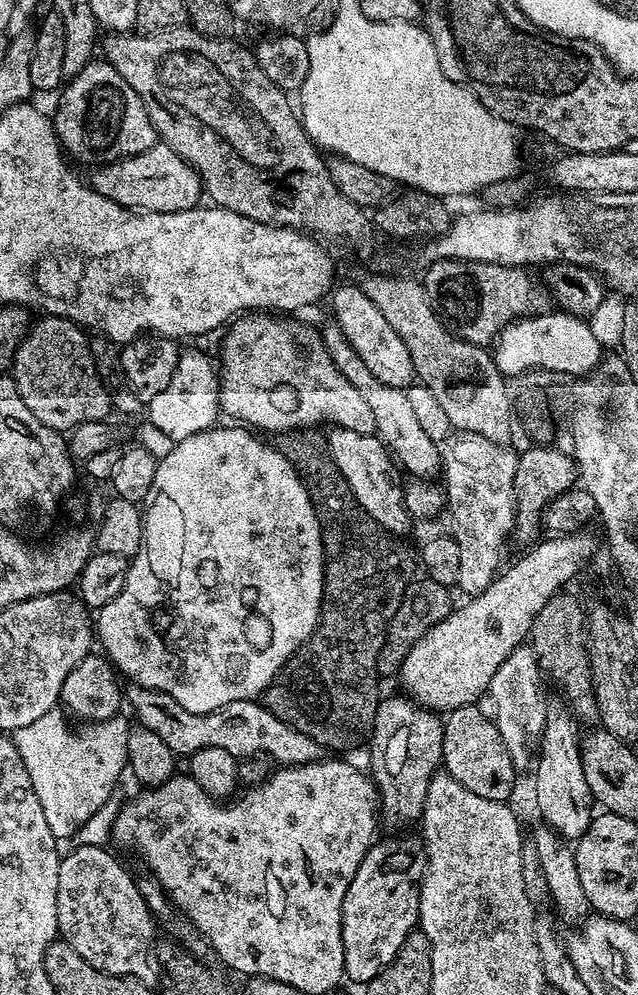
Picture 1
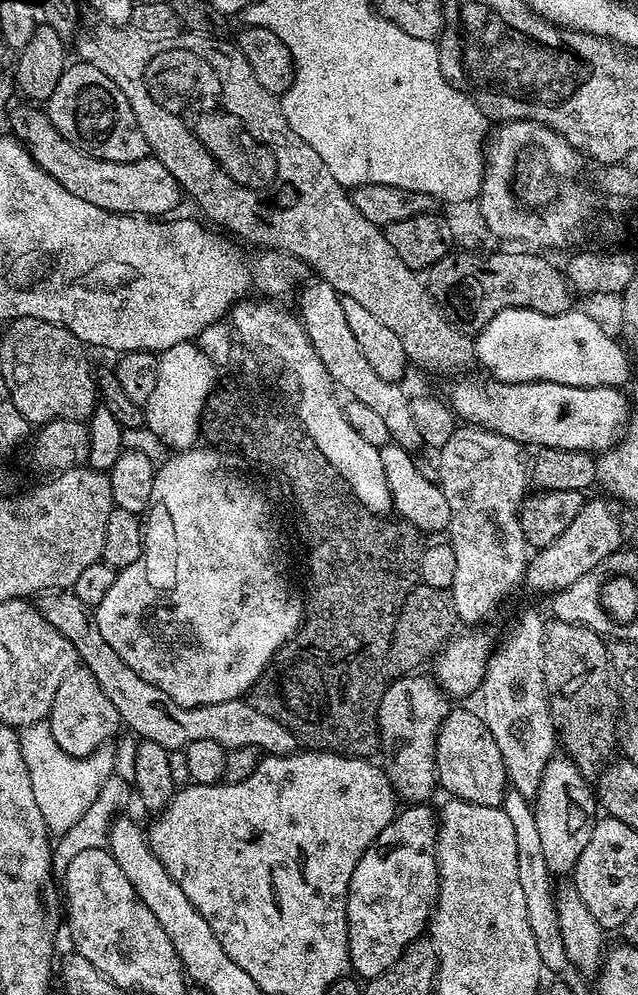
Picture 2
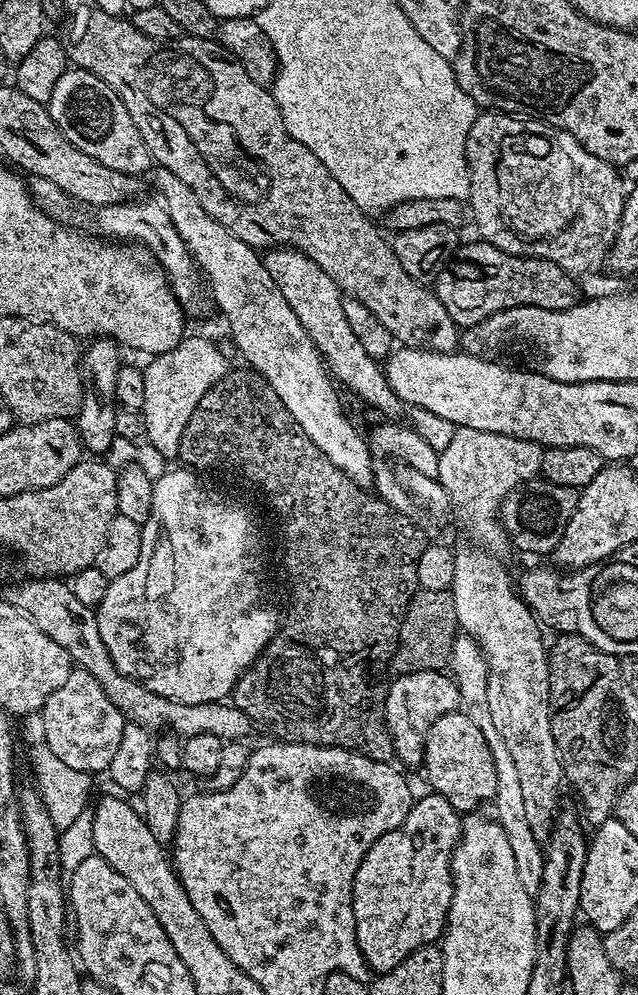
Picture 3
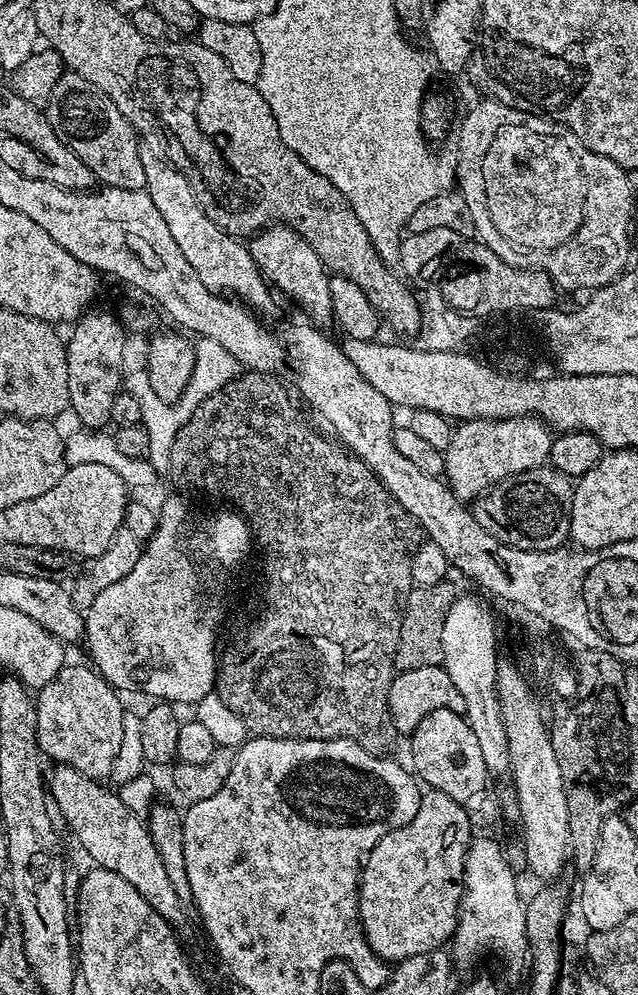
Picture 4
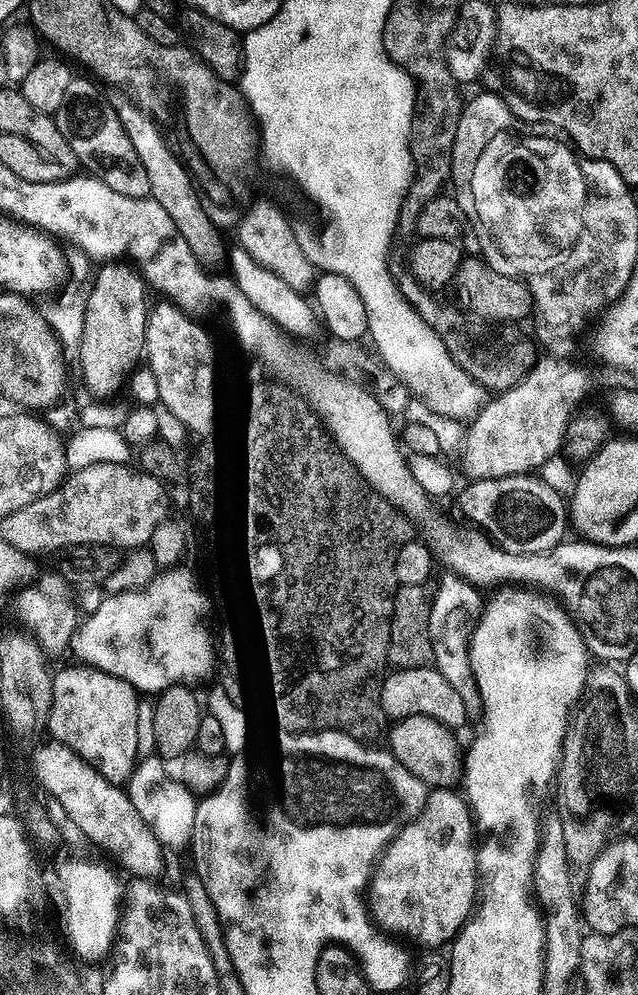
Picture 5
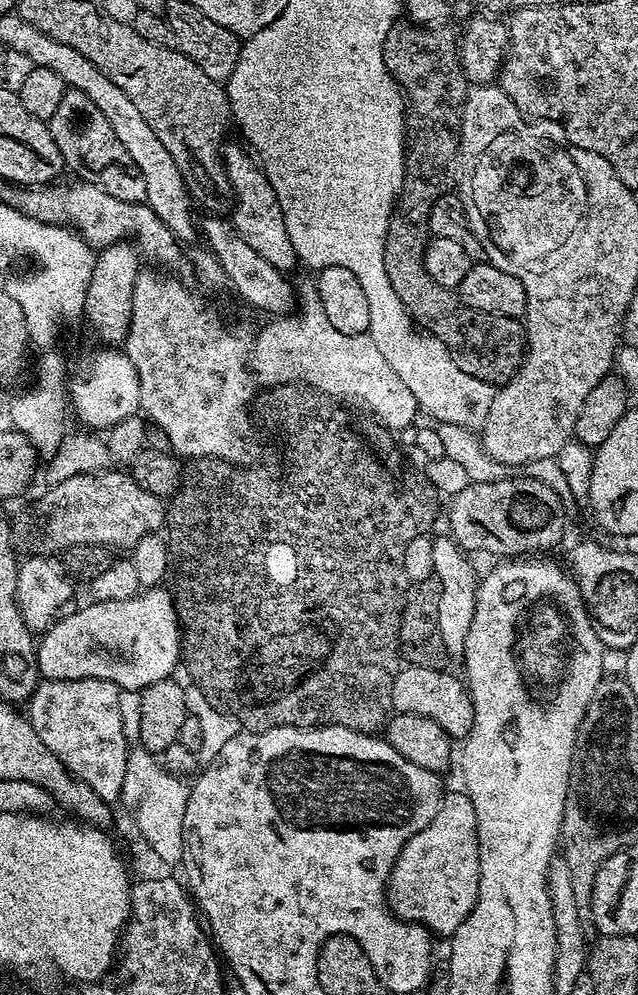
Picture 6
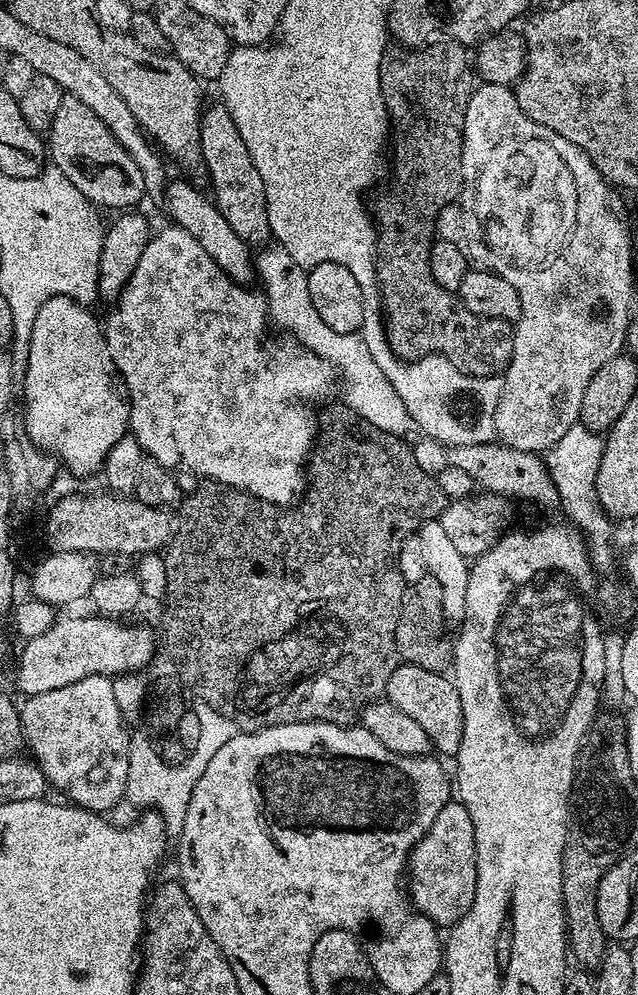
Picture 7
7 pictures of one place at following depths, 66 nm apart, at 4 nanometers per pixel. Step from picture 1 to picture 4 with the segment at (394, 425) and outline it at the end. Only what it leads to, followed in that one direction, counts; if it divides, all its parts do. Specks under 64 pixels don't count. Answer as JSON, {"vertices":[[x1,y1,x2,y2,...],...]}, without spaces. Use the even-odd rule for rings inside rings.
{"vertices":[[273,224,260,229,247,241,248,253,254,258,256,267,266,277,269,285,281,288,302,311,307,319,317,326,332,324,332,299,330,298,330,272,318,258,318,254,286,224]]}

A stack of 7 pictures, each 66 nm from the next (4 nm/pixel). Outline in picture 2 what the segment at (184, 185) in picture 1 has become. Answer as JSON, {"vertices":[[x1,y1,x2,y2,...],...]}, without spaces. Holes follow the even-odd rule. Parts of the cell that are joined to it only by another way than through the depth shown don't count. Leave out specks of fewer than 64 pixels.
{"vertices":[[28,106,32,108,16,108,13,107,10,112,10,129,11,135,24,145,24,149,32,156,32,161,46,174,53,176,60,185,66,190,70,190,70,194,74,194,78,198,86,198,86,202,94,202,94,206,98,206,107,212,118,212,121,214,135,214,138,216,147,216,149,218,163,217,163,212,168,212,182,197,182,189,177,180,169,175,169,172,161,160,155,158,145,158,143,160,135,160,134,162,110,162,109,160,100,160,96,156,89,156,78,146,74,146,74,142,70,142,66,138,62,138,62,134,55,126,48,122,47,111,38,109,36,106]]}

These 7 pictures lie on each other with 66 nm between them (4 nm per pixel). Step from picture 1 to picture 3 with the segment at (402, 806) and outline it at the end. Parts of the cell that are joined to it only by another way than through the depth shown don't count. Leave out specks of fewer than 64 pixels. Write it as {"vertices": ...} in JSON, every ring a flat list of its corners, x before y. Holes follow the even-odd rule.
{"vertices":[[443,671,416,672,397,675,396,681,389,683,388,694,384,698,384,717,395,744,395,755,408,764,423,765,424,743,431,724,440,716,450,714,460,708,460,691,455,679]]}

